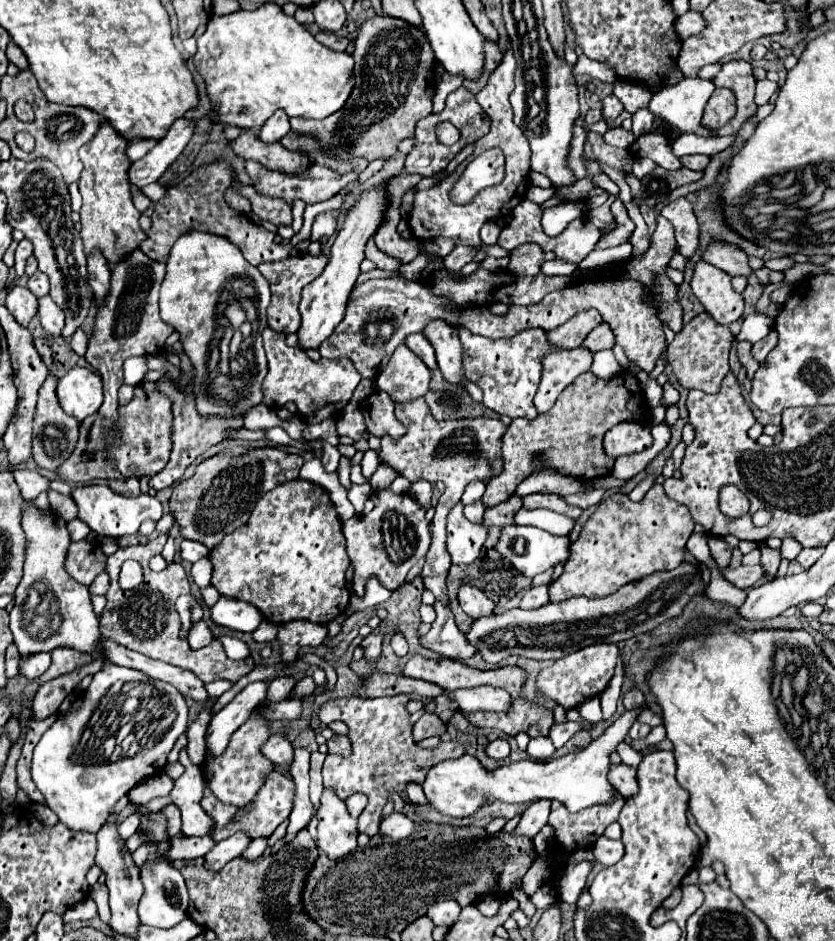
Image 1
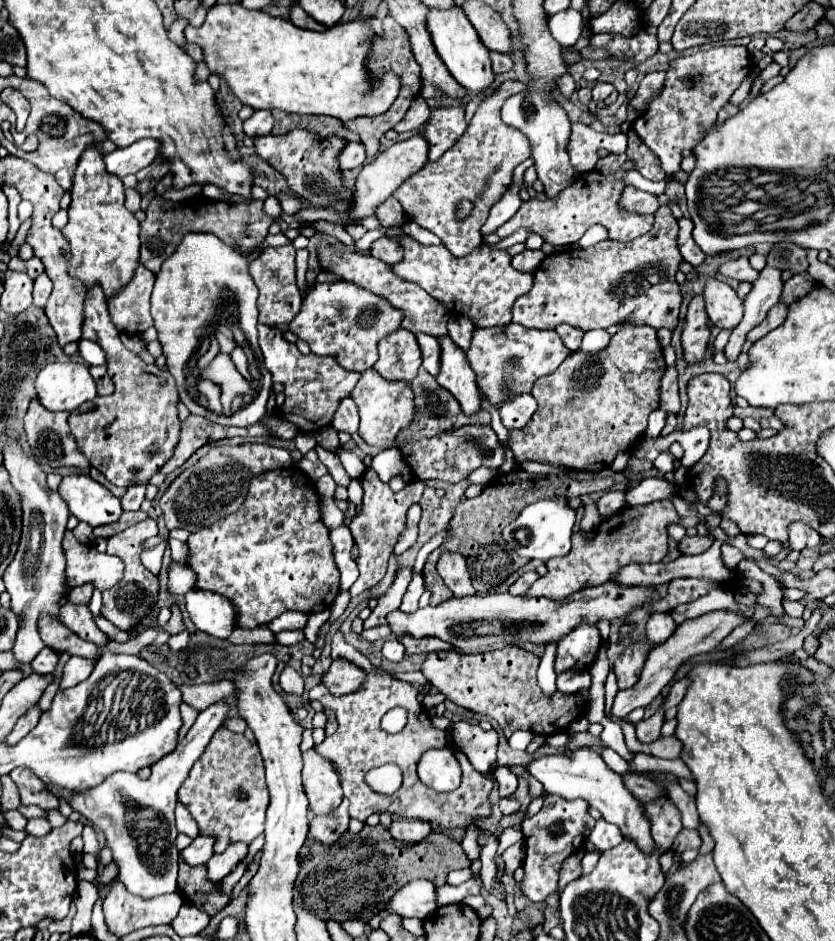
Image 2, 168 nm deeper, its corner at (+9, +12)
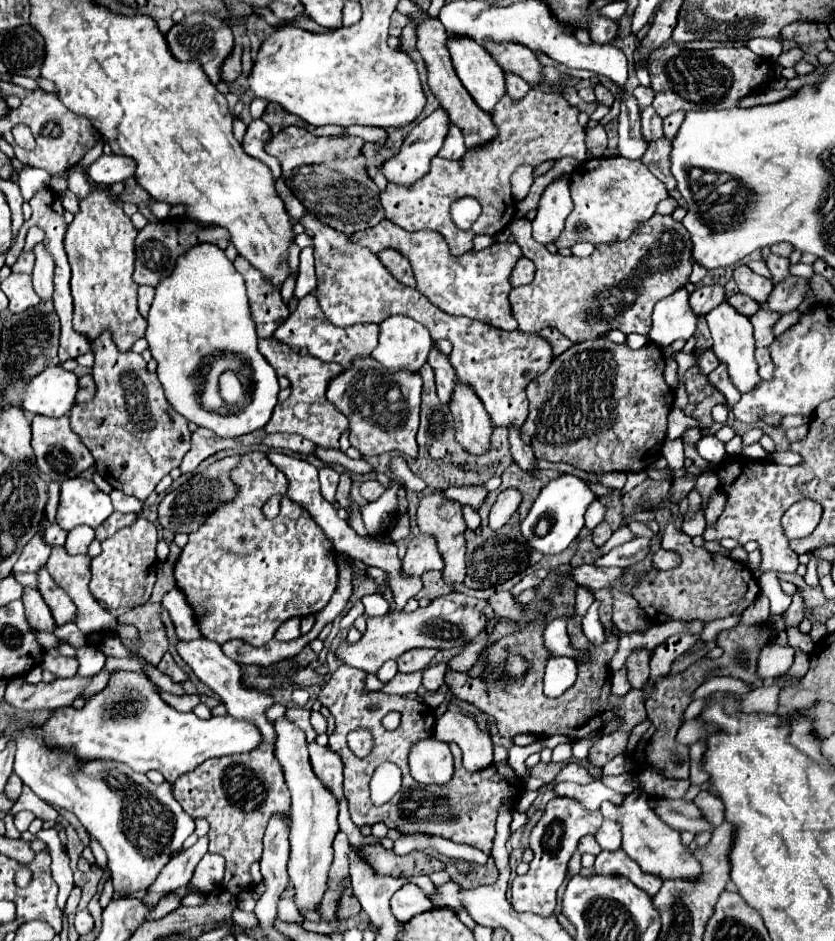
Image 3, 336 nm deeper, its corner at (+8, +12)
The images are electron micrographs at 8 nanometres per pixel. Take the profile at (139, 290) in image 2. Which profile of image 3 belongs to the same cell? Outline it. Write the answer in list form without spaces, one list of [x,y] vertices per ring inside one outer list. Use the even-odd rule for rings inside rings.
[[[139,286],[139,314],[143,318],[147,318],[149,306],[153,302],[153,294],[155,294],[155,288],[153,286]]]

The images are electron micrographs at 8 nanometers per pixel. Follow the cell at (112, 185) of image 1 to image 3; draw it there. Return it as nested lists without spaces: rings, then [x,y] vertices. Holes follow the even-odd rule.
[[[95,186],[79,202],[79,212],[67,226],[65,252],[71,264],[71,294],[75,304],[73,328],[95,340],[103,330],[113,332],[119,350],[129,350],[145,336],[147,322],[137,312],[137,284],[133,280],[137,228],[123,212],[109,188]]]

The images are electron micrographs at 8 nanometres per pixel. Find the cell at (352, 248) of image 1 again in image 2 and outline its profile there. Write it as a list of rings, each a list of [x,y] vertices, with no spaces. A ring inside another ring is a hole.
[[[422,132],[414,134],[412,138],[408,138],[404,142],[392,144],[388,150],[378,154],[370,164],[366,164],[362,168],[362,172],[358,174],[356,188],[354,188],[354,204],[350,208],[350,216],[352,218],[374,216],[376,206],[382,204],[384,198],[388,198],[402,182],[406,182],[410,176],[414,176],[418,170],[422,170],[422,166],[426,162],[428,162],[428,142],[426,142]]]

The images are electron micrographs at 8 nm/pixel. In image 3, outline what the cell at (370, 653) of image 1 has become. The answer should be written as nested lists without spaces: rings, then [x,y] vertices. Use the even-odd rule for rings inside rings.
[[[419,534],[409,542],[407,554],[401,560],[401,574],[405,578],[421,576],[429,570],[443,570],[443,560],[437,552],[435,540],[427,534]]]

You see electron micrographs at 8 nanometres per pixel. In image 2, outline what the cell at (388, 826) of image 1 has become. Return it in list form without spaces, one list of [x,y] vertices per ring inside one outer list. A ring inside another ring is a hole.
[[[400,820],[400,822],[392,822],[390,834],[396,842],[400,844],[418,844],[422,842],[422,838],[426,840],[426,834],[430,834],[432,826],[428,822],[418,822],[418,820]]]

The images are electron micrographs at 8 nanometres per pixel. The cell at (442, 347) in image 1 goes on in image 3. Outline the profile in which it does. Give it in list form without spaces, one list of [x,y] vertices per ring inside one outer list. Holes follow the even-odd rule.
[[[455,380],[455,394],[451,394],[451,414],[455,420],[455,438],[471,454],[485,454],[491,436],[491,418],[483,410],[483,402],[475,398],[471,386]]]

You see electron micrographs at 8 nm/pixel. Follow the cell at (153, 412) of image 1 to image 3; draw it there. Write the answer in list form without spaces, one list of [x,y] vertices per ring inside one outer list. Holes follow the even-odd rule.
[[[103,332],[95,338],[93,354],[97,394],[91,402],[71,408],[71,430],[79,434],[95,458],[97,472],[113,488],[145,500],[155,490],[157,482],[177,468],[187,454],[191,436],[187,420],[167,402],[157,374],[147,370],[147,362],[141,354],[133,354],[131,350],[121,352],[111,332]]]

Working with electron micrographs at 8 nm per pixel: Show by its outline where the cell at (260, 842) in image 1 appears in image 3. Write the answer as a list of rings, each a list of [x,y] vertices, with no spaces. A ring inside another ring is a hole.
[[[207,854],[195,868],[195,874],[191,878],[191,884],[203,892],[213,892],[219,888],[219,882],[223,880],[225,862],[221,856]]]

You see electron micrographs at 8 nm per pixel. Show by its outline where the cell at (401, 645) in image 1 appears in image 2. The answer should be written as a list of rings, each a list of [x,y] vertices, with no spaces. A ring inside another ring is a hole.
[[[390,640],[390,642],[384,642],[384,648],[382,648],[382,654],[384,658],[388,658],[390,662],[400,662],[404,658],[404,646],[402,642],[398,640]]]

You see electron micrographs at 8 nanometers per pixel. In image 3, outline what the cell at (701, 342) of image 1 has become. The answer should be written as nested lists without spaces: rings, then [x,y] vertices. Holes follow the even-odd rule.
[[[701,286],[689,296],[689,306],[697,316],[701,316],[713,310],[715,306],[719,306],[719,302],[723,300],[725,300],[723,286]]]

